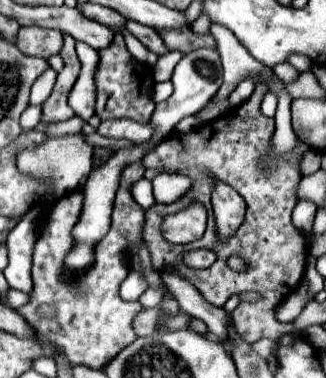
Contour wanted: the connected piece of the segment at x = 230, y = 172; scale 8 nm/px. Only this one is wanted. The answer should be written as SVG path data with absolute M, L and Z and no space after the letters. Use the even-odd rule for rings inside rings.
M255 84L255 90L251 98L241 104L239 108L223 114L217 120L211 120L203 124L201 128L189 132L189 134L175 134L167 138L163 144L153 148L145 158L145 168L173 168L193 180L193 186L189 194L183 200L177 200L173 204L155 204L151 210L145 212L145 228L143 228L143 240L149 246L151 260L155 270L177 270L183 278L187 278L201 294L203 298L213 306L223 306L231 294L237 292L257 292L259 300L255 302L243 302L235 310L235 330L243 340L249 344L257 342L259 338L271 338L275 342L291 344L295 327L292 323L281 323L275 318L275 308L297 290L299 280L305 272L305 260L309 254L307 240L301 230L297 230L291 222L291 210L297 202L297 188L301 180L299 172L299 160L305 150L309 150L307 144L299 142L299 146L283 160L279 162L271 172L259 170L259 158L267 152L269 140L275 130L275 120L261 114L261 100L267 94L265 84ZM213 180L221 180L229 186L233 186L241 198L247 202L247 214L245 222L237 230L233 238L229 238L225 244L219 244L215 238L215 219L211 204L211 192L213 192ZM189 202L201 202L207 210L207 223L205 236L201 240L195 240L193 244L185 244L179 248L173 248L163 234L159 234L159 226L165 220L165 216L175 214L179 210L185 210ZM197 248L213 248L217 252L217 262L213 262L209 268L197 270L189 268L181 258L189 250ZM231 256L241 256L247 262L245 272L231 270L227 260Z

